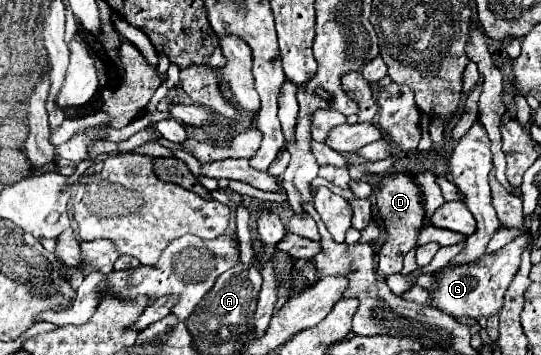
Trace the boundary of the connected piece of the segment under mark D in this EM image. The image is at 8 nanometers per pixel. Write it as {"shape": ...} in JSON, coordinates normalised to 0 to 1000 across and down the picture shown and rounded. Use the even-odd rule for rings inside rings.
{"shape":[[[715,485],[704,501],[701,535],[693,541],[697,552],[697,603],[704,614],[708,642],[715,648],[715,676],[704,693],[697,727],[697,772],[715,783],[723,772],[738,772],[745,755],[745,710],[752,715],[760,699],[771,699],[771,665],[782,642],[782,614],[786,614],[786,563],[778,530],[767,518],[767,507],[756,490],[745,485]]]}

